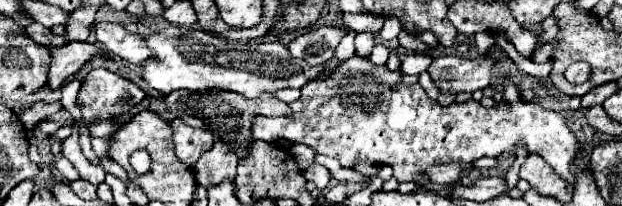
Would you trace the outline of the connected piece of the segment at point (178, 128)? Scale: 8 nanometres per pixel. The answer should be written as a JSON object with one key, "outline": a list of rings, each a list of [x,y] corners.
{"outline":[[[180,119],[172,121],[172,129],[174,129],[176,155],[180,161],[184,161],[190,167],[194,167],[196,161],[200,159],[200,155],[206,153],[208,149],[212,149],[212,145],[214,145],[214,137],[208,129],[188,127]]]}

